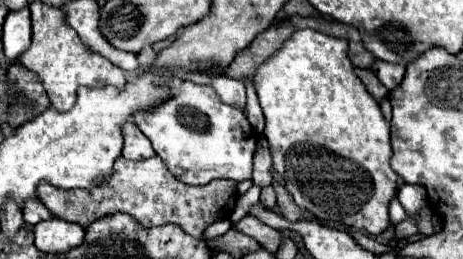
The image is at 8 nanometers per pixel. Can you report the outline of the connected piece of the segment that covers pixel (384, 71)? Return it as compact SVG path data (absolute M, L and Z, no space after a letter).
M378 60L372 70L376 72L378 80L380 80L388 90L394 90L394 88L402 82L402 78L404 78L404 74L406 74L406 68L404 68L404 66L400 66L400 64L390 64L390 62L382 62L382 60Z

